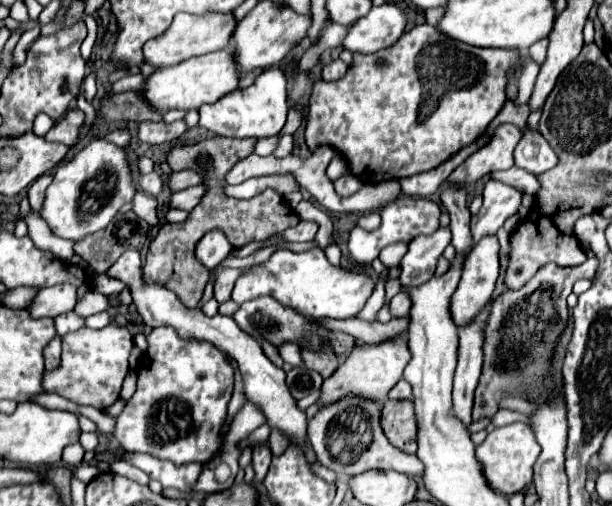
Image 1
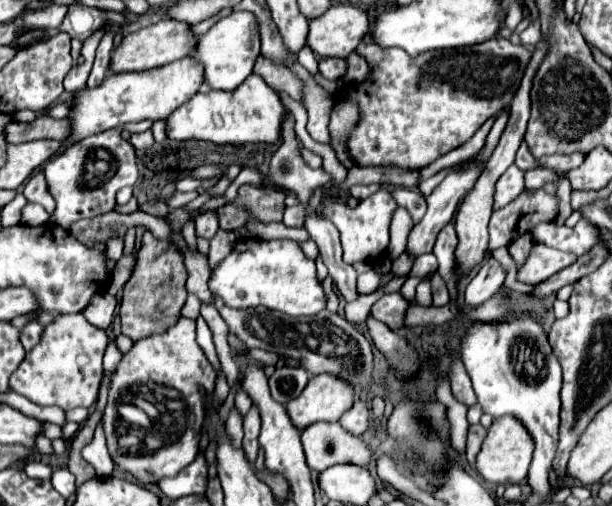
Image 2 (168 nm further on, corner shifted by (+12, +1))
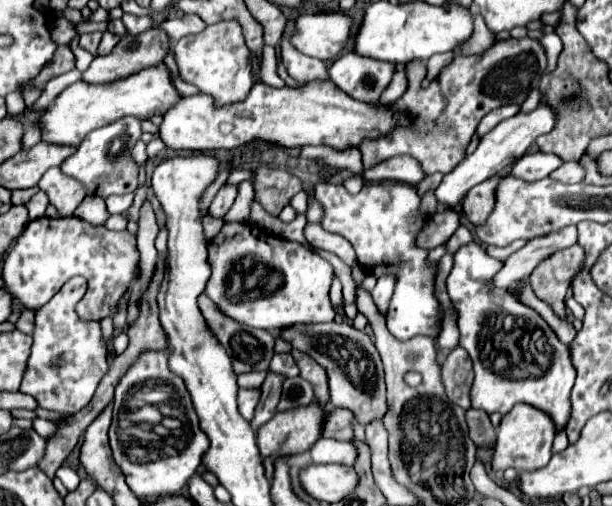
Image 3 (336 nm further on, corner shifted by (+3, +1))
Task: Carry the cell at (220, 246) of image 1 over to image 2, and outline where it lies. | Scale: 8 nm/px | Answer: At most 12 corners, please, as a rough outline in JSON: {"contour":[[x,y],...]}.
{"contour":[[214,210],[196,218],[196,234],[212,240],[218,232]]}

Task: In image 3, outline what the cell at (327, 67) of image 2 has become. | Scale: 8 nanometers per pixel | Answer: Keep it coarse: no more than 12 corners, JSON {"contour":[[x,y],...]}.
{"contour":[[353,52],[329,68],[331,80],[361,102],[379,102],[395,64]]}

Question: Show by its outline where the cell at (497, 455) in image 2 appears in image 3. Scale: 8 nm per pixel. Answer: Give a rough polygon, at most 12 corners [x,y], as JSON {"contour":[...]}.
{"contour":[[531,404],[499,424],[493,470],[531,472],[551,458],[555,424]]}

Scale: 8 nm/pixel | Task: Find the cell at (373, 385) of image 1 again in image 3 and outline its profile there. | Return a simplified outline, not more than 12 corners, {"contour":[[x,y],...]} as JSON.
{"contour":[[325,410],[277,412],[257,430],[263,458],[297,456],[319,440]]}

